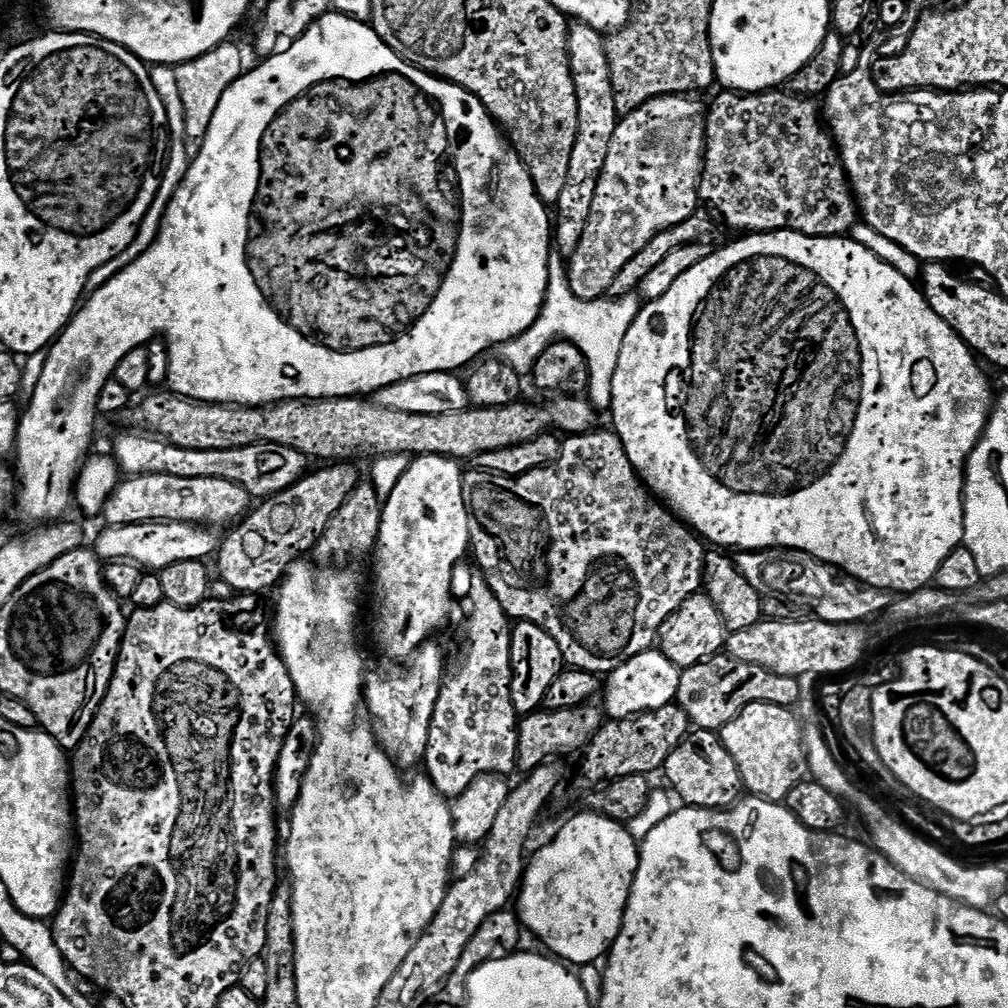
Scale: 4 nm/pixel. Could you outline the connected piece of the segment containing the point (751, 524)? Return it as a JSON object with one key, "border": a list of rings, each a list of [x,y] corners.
{"border":[[[783,231],[783,232],[758,232],[758,233],[755,233],[755,234],[744,234],[744,235],[741,235],[741,237],[742,237],[742,238],[741,238],[741,240],[736,240],[736,241],[734,241],[734,242],[733,242],[733,244],[728,244],[728,245],[726,245],[726,246],[725,246],[725,248],[724,248],[724,249],[722,249],[722,250],[721,250],[721,252],[716,252],[716,251],[713,251],[713,252],[712,252],[712,253],[711,253],[711,254],[710,254],[710,255],[709,255],[709,256],[708,256],[708,257],[706,257],[706,259],[704,259],[704,260],[703,260],[703,261],[702,261],[702,262],[698,262],[698,266],[690,266],[690,270],[686,270],[686,274],[682,274],[682,278],[678,278],[678,282],[674,282],[674,286],[670,286],[670,290],[666,290],[666,294],[662,294],[662,298],[658,298],[658,299],[657,299],[657,300],[653,300],[653,301],[651,301],[651,302],[648,302],[648,303],[645,303],[645,304],[644,304],[644,305],[643,305],[643,307],[641,307],[641,310],[640,310],[640,313],[639,313],[639,314],[638,314],[638,318],[634,318],[634,326],[630,326],[630,330],[626,330],[626,338],[625,338],[625,340],[623,340],[623,342],[622,342],[622,354],[618,354],[618,370],[614,370],[614,390],[613,390],[613,391],[612,391],[612,406],[611,406],[611,409],[610,409],[610,415],[612,415],[612,424],[613,424],[613,425],[612,425],[612,424],[611,424],[611,427],[612,427],[612,428],[613,428],[613,429],[614,429],[614,431],[615,431],[615,434],[616,434],[616,437],[618,437],[618,439],[619,439],[619,440],[620,440],[620,441],[621,441],[621,442],[622,442],[622,446],[623,446],[623,447],[624,447],[624,449],[625,449],[625,450],[626,450],[626,454],[627,454],[627,455],[628,455],[628,457],[629,457],[629,458],[630,458],[630,462],[631,462],[631,463],[632,463],[632,465],[633,465],[633,466],[634,466],[634,470],[635,470],[635,471],[636,471],[636,475],[637,475],[637,476],[639,476],[639,477],[640,477],[640,479],[641,479],[641,480],[643,480],[643,481],[644,481],[644,483],[645,483],[645,485],[647,485],[647,487],[648,487],[648,488],[649,488],[649,489],[652,489],[652,490],[654,490],[654,492],[655,492],[655,495],[656,495],[656,496],[657,496],[657,497],[659,497],[659,499],[660,499],[660,500],[661,500],[661,501],[663,501],[663,503],[664,503],[664,504],[665,504],[665,505],[667,505],[667,507],[668,507],[668,508],[669,508],[669,509],[671,509],[671,511],[672,511],[672,512],[673,512],[673,513],[675,513],[675,515],[676,515],[676,516],[677,516],[677,517],[680,517],[680,518],[682,518],[682,520],[683,520],[683,523],[685,523],[685,524],[687,524],[687,525],[688,525],[688,527],[689,527],[689,528],[691,528],[691,529],[692,529],[692,531],[693,531],[693,532],[695,532],[695,533],[696,533],[696,535],[697,535],[697,536],[699,536],[699,537],[701,537],[701,538],[703,538],[703,539],[704,539],[704,540],[705,540],[705,541],[707,541],[707,543],[708,543],[708,544],[709,544],[709,545],[711,545],[711,544],[710,544],[710,543],[712,543],[712,546],[715,546],[715,547],[716,547],[716,548],[717,548],[717,549],[720,549],[720,550],[730,550],[730,549],[728,549],[728,548],[732,548],[732,549],[731,549],[731,550],[739,550],[739,551],[741,551],[741,552],[760,552],[760,551],[762,551],[762,550],[763,550],[763,549],[764,549],[764,548],[793,548],[793,549],[794,549],[794,550],[798,550],[798,551],[799,551],[799,552],[805,552],[805,553],[806,553],[806,554],[810,554],[810,555],[811,555],[811,556],[813,556],[813,557],[814,557],[814,558],[818,558],[818,559],[819,559],[819,560],[821,560],[821,561],[822,561],[822,562],[826,562],[826,563],[827,563],[827,564],[832,564],[832,565],[834,565],[834,567],[835,567],[835,568],[840,568],[840,569],[841,569],[841,570],[842,570],[842,571],[843,571],[843,572],[845,572],[845,573],[846,573],[846,574],[847,574],[847,576],[853,576],[853,578],[855,578],[855,580],[861,580],[861,582],[863,582],[863,584],[868,584],[868,585],[869,585],[869,586],[871,586],[871,588],[881,588],[881,589],[882,589],[882,590],[886,590],[886,591],[887,591],[887,592],[891,592],[891,593],[893,593],[893,594],[903,594],[903,593],[906,593],[906,592],[916,592],[916,591],[917,591],[917,590],[919,590],[919,588],[927,588],[927,587],[929,587],[929,585],[931,585],[931,584],[932,584],[932,583],[933,583],[933,581],[935,581],[935,578],[936,578],[936,575],[937,575],[937,574],[938,574],[938,566],[942,566],[942,562],[943,562],[943,560],[945,560],[945,559],[946,559],[946,558],[947,558],[947,557],[948,557],[948,555],[950,555],[950,550],[954,550],[954,549],[955,549],[955,548],[958,548],[958,547],[961,547],[961,545],[963,545],[963,543],[964,543],[964,470],[965,470],[965,468],[967,468],[967,467],[968,467],[968,459],[969,459],[969,458],[970,458],[970,454],[971,454],[971,453],[972,453],[972,451],[974,451],[974,450],[975,450],[975,448],[976,448],[976,447],[977,447],[977,446],[978,446],[978,442],[979,442],[979,441],[980,441],[980,436],[981,436],[981,434],[983,434],[983,432],[984,432],[984,428],[985,428],[985,426],[987,426],[987,425],[988,425],[988,417],[989,417],[989,416],[991,416],[991,415],[992,415],[992,405],[993,405],[993,403],[994,403],[994,395],[993,395],[993,396],[992,396],[992,384],[991,384],[991,382],[990,382],[990,381],[988,381],[988,376],[987,376],[987,374],[986,374],[986,373],[984,373],[984,372],[983,372],[983,370],[982,370],[982,369],[980,369],[980,367],[982,367],[982,364],[981,364],[981,361],[980,361],[980,360],[979,360],[979,359],[978,359],[978,357],[977,357],[977,355],[976,355],[976,353],[975,353],[975,352],[973,352],[973,351],[972,351],[972,349],[971,349],[971,348],[969,348],[969,347],[968,347],[968,343],[966,343],[966,341],[965,341],[965,340],[964,340],[964,339],[963,339],[963,338],[961,338],[961,336],[959,336],[959,335],[958,335],[958,333],[956,333],[956,332],[955,332],[955,331],[954,331],[954,330],[953,330],[953,328],[951,328],[951,326],[950,326],[950,325],[949,325],[949,324],[947,324],[947,323],[946,323],[946,322],[942,322],[942,318],[938,318],[938,314],[934,314],[934,310],[933,310],[933,309],[932,309],[932,308],[931,308],[931,306],[930,306],[930,305],[928,305],[928,300],[927,300],[927,299],[926,299],[926,298],[925,298],[925,296],[924,296],[924,293],[923,293],[923,291],[921,291],[921,289],[920,289],[920,288],[919,288],[919,287],[917,287],[917,285],[916,285],[916,284],[915,284],[915,283],[913,283],[913,281],[911,281],[911,280],[908,280],[908,279],[906,279],[906,278],[905,278],[905,276],[903,276],[903,275],[902,275],[902,274],[898,274],[898,270],[894,270],[894,266],[890,266],[890,265],[889,265],[889,264],[887,264],[887,263],[886,263],[886,262],[882,262],[882,261],[881,261],[881,260],[879,260],[879,258],[878,258],[878,257],[876,257],[876,256],[875,256],[875,255],[874,255],[874,254],[873,254],[873,252],[871,252],[871,251],[870,251],[870,250],[866,250],[866,246],[862,246],[862,245],[861,245],[861,244],[859,244],[859,243],[858,243],[858,242],[854,242],[854,241],[853,241],[853,240],[851,240],[851,238],[845,238],[845,237],[843,237],[843,236],[807,236],[807,235],[806,235],[806,234],[802,234],[802,233],[801,233],[801,232],[786,232],[786,231]]]}

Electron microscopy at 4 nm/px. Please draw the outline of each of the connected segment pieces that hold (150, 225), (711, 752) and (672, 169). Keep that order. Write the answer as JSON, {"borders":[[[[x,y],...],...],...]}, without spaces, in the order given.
{"borders":[[[[156,66],[151,69],[151,74],[152,81],[154,82],[154,90],[158,90],[158,98],[162,98],[162,106],[166,106],[168,134],[170,137],[170,155],[166,160],[164,176],[160,180],[158,194],[154,198],[154,202],[150,206],[146,218],[142,218],[140,229],[136,232],[134,242],[130,242],[130,246],[126,246],[126,250],[122,250],[122,254],[118,254],[110,262],[106,262],[106,266],[102,266],[98,270],[94,270],[94,274],[90,274],[87,291],[92,294],[96,293],[98,289],[104,288],[106,282],[110,282],[114,278],[114,274],[126,270],[126,266],[130,266],[138,258],[142,258],[142,254],[146,254],[146,250],[150,250],[150,246],[158,238],[166,210],[170,206],[170,202],[174,198],[178,186],[183,182],[184,175],[188,173],[190,158],[186,154],[186,142],[184,141],[184,115],[182,114],[182,94],[178,91],[176,69],[172,66]]],[[[712,730],[689,731],[678,750],[666,758],[662,776],[668,779],[669,786],[684,799],[681,801],[694,808],[731,808],[745,791],[734,758],[730,758],[719,735]]],[[[695,95],[686,96],[659,96],[642,106],[638,110],[621,115],[620,124],[614,130],[614,138],[610,141],[610,154],[606,157],[606,166],[602,166],[602,174],[598,178],[598,190],[594,193],[594,206],[590,209],[590,222],[586,222],[586,230],[582,234],[582,242],[578,242],[578,250],[567,261],[568,285],[570,290],[581,294],[607,294],[610,290],[610,282],[618,278],[622,266],[654,238],[654,234],[662,234],[662,230],[670,230],[670,226],[678,226],[678,222],[686,222],[686,218],[693,216],[698,211],[698,201],[700,200],[700,170],[704,166],[704,122],[706,119],[706,104],[703,99]]]]}

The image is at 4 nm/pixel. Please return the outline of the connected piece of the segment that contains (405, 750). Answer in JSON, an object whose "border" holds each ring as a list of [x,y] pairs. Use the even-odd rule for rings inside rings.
{"border":[[[432,638],[425,640],[397,676],[372,674],[364,685],[363,703],[367,715],[368,712],[372,715],[370,727],[386,755],[401,770],[419,765],[424,759],[430,738],[430,718],[434,718],[434,706],[446,679],[444,652],[434,641]]]}

